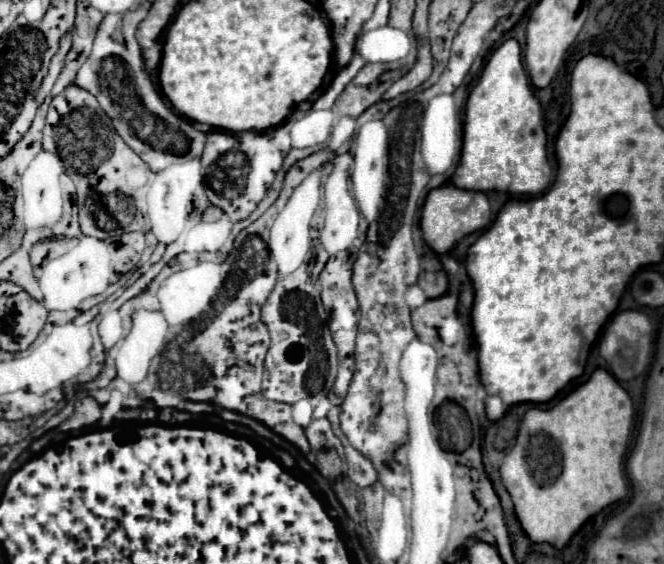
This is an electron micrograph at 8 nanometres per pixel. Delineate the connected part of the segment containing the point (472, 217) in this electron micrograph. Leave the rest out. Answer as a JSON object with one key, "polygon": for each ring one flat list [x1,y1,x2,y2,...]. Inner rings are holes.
{"polygon":[[443,184,439,188,433,188,427,194,421,210,421,230,425,234,427,244,431,244,431,248,437,254,449,252,453,244,459,242,463,236,489,226,489,222,491,222,491,206,487,194,477,190,463,190,453,184]]}

